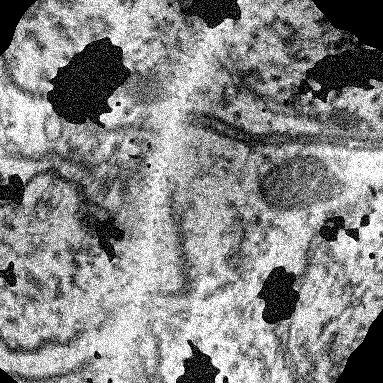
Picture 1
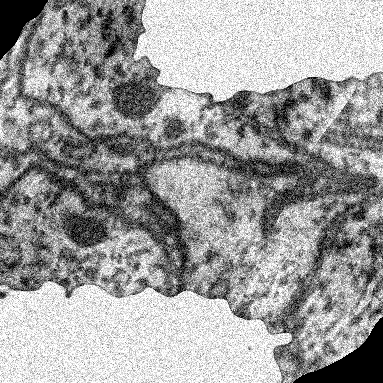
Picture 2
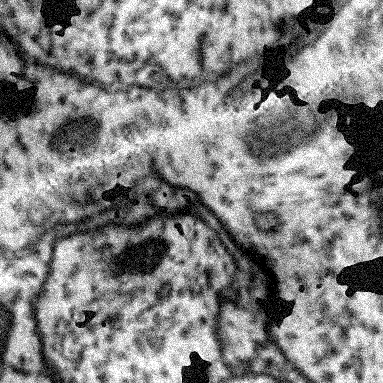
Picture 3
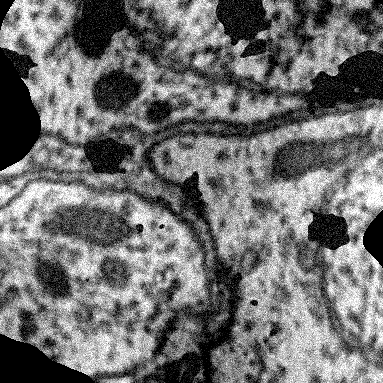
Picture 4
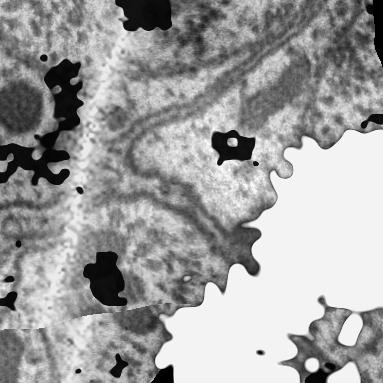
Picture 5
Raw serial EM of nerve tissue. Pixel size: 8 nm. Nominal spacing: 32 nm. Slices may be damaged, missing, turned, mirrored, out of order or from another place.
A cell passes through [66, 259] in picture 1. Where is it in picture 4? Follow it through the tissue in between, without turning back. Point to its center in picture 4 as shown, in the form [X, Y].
[65, 271]

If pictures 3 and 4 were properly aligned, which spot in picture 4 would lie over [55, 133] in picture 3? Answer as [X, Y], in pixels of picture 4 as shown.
[100, 82]

